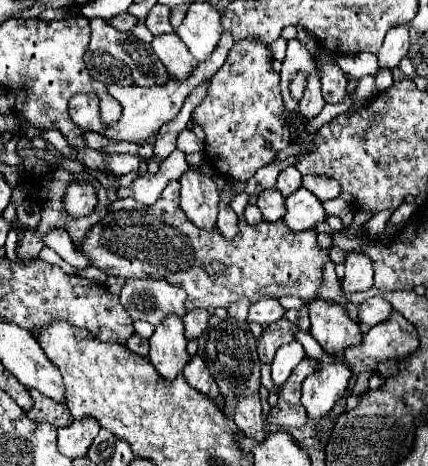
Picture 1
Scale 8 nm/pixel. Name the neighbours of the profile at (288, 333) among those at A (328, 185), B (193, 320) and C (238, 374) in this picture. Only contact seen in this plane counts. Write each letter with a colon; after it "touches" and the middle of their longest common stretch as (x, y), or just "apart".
A: apart
B: apart
C: touches (256, 352)

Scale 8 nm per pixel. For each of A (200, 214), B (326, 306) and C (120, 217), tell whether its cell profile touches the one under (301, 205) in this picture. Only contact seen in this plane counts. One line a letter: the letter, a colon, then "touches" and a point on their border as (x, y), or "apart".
A: apart
B: apart
C: touches (292, 229)

